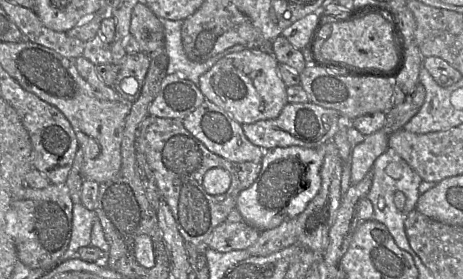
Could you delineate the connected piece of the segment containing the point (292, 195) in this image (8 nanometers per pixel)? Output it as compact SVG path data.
M324 145L316 148L289 146L265 150L258 178L251 187L241 190L237 199L236 208L243 221L264 231L297 218L321 188L320 170L324 156Z

